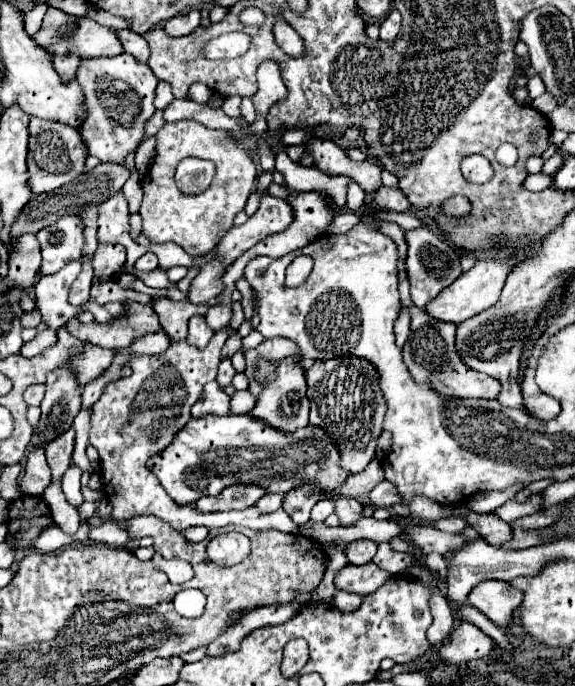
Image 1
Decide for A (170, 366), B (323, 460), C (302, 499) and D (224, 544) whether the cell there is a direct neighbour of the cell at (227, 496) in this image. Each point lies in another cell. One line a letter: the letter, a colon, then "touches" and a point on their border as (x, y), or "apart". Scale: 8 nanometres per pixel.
A: touches (222, 510)
B: touches (233, 484)
C: apart
D: apart

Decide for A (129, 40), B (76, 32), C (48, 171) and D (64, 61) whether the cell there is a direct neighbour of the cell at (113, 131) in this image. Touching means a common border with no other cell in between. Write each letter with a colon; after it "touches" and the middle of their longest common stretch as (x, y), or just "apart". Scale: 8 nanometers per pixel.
A: touches (135, 58)
B: touches (102, 56)
C: touches (83, 141)
D: touches (77, 68)

